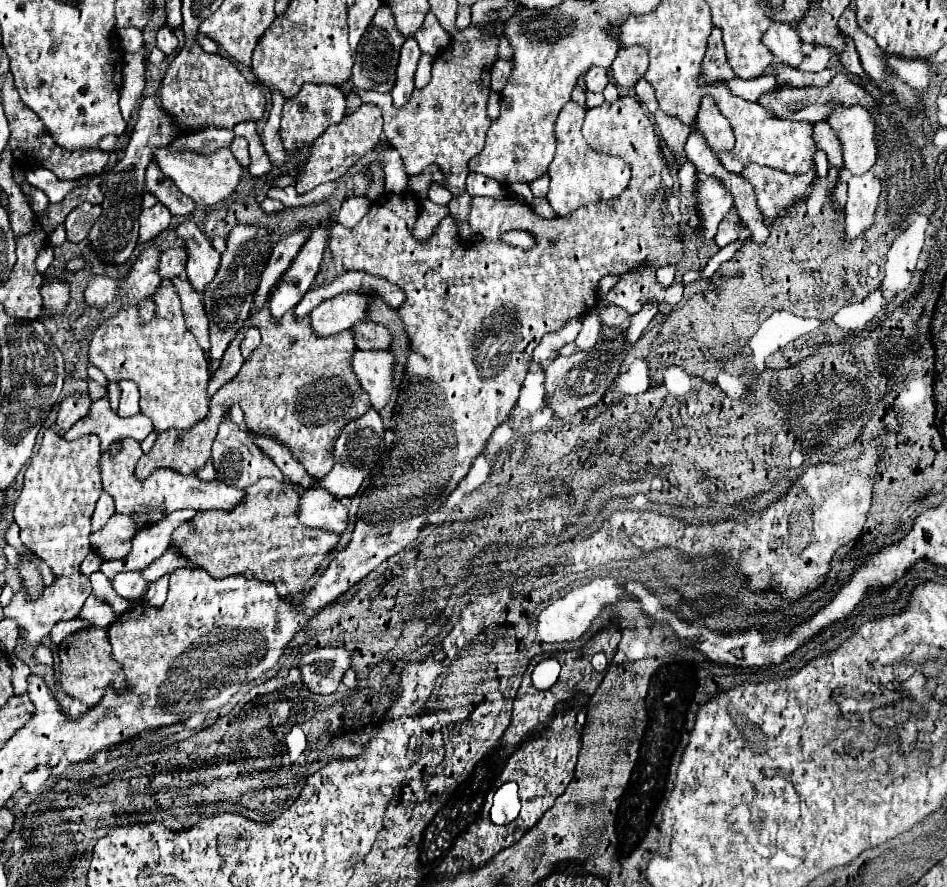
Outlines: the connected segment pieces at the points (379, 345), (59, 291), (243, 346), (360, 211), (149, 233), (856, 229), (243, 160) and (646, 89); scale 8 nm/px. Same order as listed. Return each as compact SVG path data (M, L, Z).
M364 321L364 325L356 325L356 329L352 329L356 333L356 345L360 349L366 351L374 351L374 349L382 349L388 351L392 345L392 335L384 325L372 323L372 321Z
M58 279L48 281L42 285L42 299L44 299L44 315L56 315L62 313L68 305L68 295L70 285L68 283L60 283Z
M250 327L248 331L246 331L246 335L244 335L244 339L242 339L242 343L240 343L240 351L242 351L242 357L246 359L256 347L260 345L260 331L258 329L254 329L254 327Z
M348 197L348 199L342 203L336 221L338 221L340 225L344 225L344 227L354 227L354 225L368 213L370 205L372 205L372 203L370 203L366 197Z
M154 205L152 209L142 209L138 221L140 221L140 243L152 241L156 235L160 235L170 225L170 211L164 209L164 205Z
M868 171L860 177L850 177L846 219L844 219L844 239L860 237L872 223L882 193L880 179L874 171Z
M234 137L230 149L242 167L250 167L250 155L248 155L248 145L246 145L244 137Z
M642 79L640 83L636 83L634 91L638 93L638 99L648 107L650 113L654 113L654 111L658 109L658 101L656 101L656 97L654 97L654 89L652 89L652 85L648 85L646 79Z

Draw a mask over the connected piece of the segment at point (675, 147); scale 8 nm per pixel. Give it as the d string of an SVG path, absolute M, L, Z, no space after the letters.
M658 109L654 115L656 115L656 125L660 129L660 135L662 135L666 147L670 147L670 151L674 153L674 157L676 157L676 161L680 165L684 161L684 155L686 155L684 153L684 141L688 137L688 129L690 127L684 125L676 117L666 115L662 109Z

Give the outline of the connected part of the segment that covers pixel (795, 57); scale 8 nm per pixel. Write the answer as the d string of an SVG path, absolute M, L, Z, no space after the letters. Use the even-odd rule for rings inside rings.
M788 23L772 25L772 29L764 33L764 45L768 45L768 49L772 51L772 55L776 57L776 63L780 61L790 67L800 67L800 63L804 61L802 39L798 31Z

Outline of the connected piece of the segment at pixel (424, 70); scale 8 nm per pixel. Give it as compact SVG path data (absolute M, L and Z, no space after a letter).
M422 55L420 57L420 61L418 61L418 69L416 69L416 87L418 89L422 89L422 87L426 87L428 85L428 81L430 81L430 65L432 65L432 57L428 57L428 55Z

